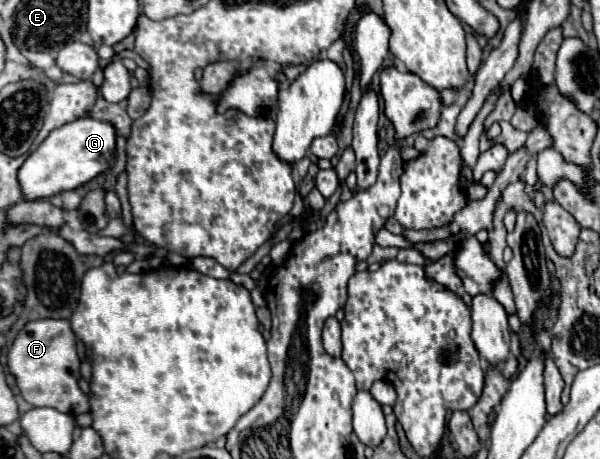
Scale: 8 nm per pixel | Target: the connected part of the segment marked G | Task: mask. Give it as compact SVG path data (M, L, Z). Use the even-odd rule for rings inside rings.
M84 115L68 125L54 129L46 141L28 155L24 165L18 171L18 179L26 199L52 197L60 191L78 189L84 183L92 181L98 173L108 171L114 165L116 157L116 129L108 121L94 119Z

